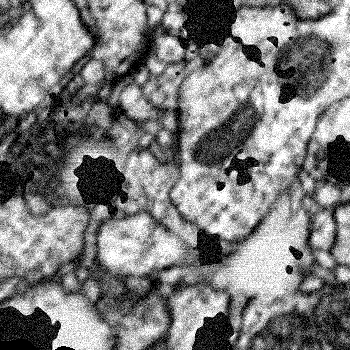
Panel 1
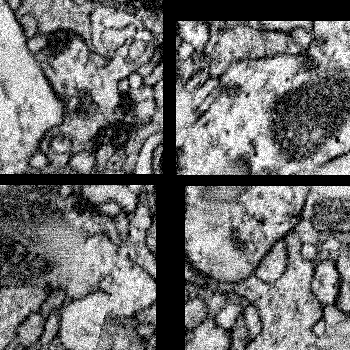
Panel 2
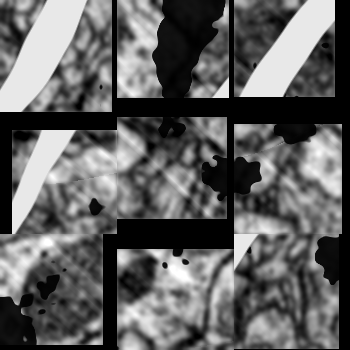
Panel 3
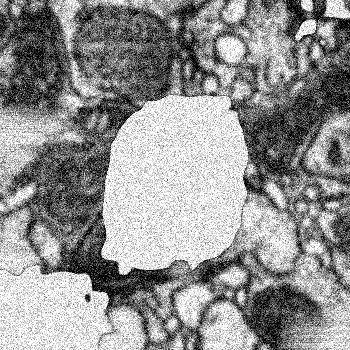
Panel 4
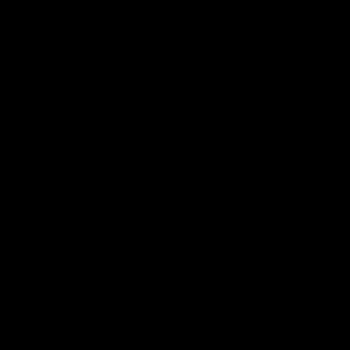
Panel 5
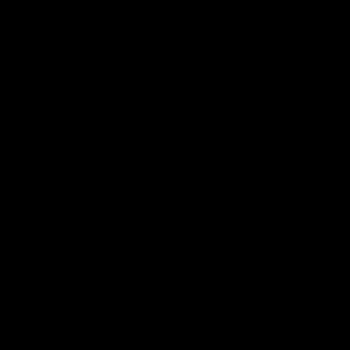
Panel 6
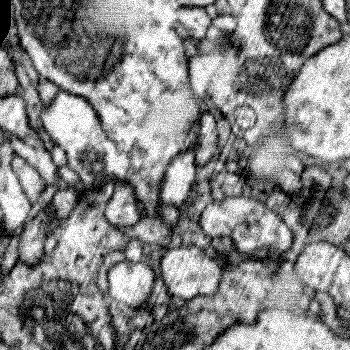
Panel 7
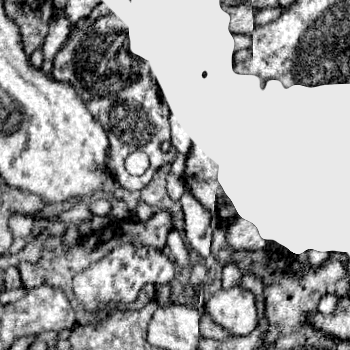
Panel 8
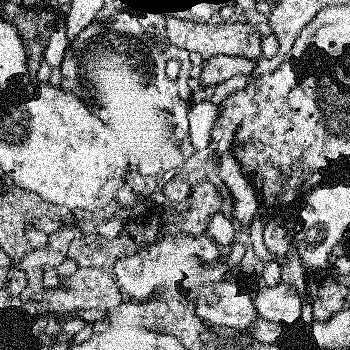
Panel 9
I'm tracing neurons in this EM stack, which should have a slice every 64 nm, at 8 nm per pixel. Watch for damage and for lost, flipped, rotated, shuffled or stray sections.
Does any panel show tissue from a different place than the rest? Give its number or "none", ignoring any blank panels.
4

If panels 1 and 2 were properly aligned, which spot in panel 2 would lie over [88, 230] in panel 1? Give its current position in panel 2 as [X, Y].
[41, 310]

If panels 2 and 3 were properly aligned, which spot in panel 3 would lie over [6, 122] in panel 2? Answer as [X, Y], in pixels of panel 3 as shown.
[131, 64]

